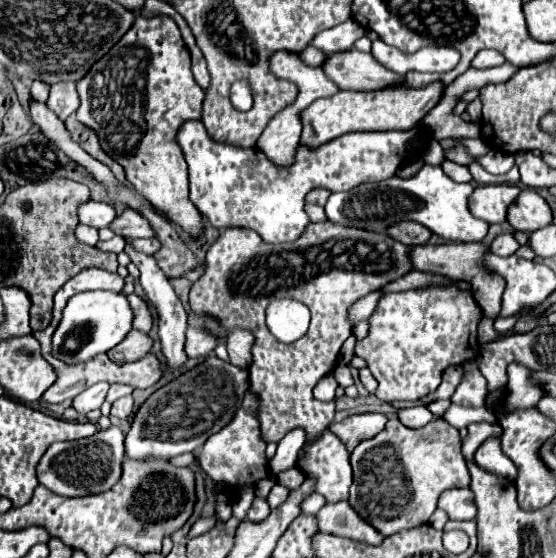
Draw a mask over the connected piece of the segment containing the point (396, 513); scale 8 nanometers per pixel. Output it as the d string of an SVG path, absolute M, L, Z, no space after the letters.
M392 418L388 420L388 424L384 426L380 434L358 444L358 448L350 454L350 464L352 464L354 480L352 480L348 504L356 510L356 514L362 520L372 524L384 536L426 524L430 514L436 510L440 492L448 488L468 488L470 486L470 472L460 454L460 434L456 428L452 428L442 418L426 424L420 430L406 428L400 420Z

